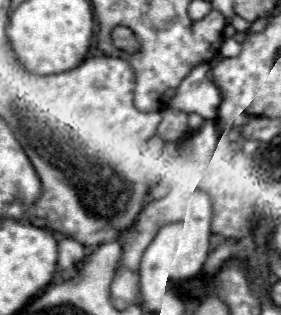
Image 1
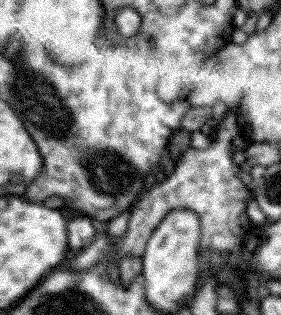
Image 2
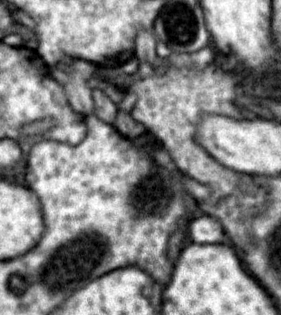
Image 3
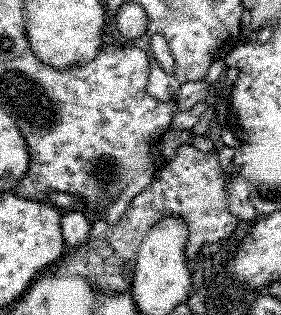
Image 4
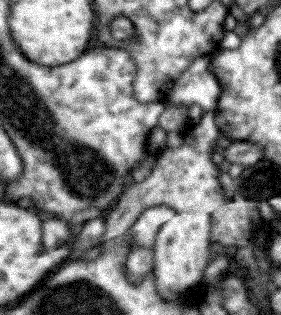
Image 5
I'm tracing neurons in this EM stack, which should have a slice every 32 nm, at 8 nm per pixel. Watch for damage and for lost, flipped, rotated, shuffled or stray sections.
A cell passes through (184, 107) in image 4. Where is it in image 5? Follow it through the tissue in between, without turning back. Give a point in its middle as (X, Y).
(196, 86)

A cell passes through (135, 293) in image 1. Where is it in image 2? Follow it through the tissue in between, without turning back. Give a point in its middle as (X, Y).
(131, 267)

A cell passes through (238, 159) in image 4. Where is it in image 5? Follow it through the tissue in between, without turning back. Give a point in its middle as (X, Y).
(246, 153)

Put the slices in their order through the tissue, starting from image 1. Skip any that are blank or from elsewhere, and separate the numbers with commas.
1, 5, 2, 3, 4

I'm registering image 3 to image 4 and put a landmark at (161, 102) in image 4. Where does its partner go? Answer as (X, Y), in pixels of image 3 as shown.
(87, 132)

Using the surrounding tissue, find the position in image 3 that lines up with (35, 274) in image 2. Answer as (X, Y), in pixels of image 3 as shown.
(243, 280)

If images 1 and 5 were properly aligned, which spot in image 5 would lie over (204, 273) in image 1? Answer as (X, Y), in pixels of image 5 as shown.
(203, 282)

